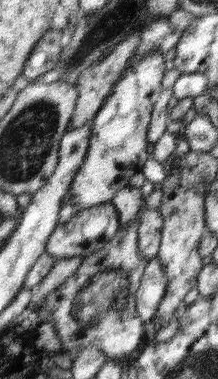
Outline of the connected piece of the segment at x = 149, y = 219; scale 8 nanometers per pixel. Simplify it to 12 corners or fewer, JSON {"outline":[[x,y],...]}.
{"outline":[[159,208],[143,211],[137,250],[146,261],[157,257],[163,217]]}

